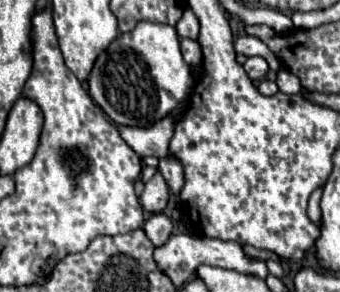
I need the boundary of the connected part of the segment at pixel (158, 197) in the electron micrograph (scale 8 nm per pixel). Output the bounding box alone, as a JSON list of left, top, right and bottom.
[139,173,169,213]

